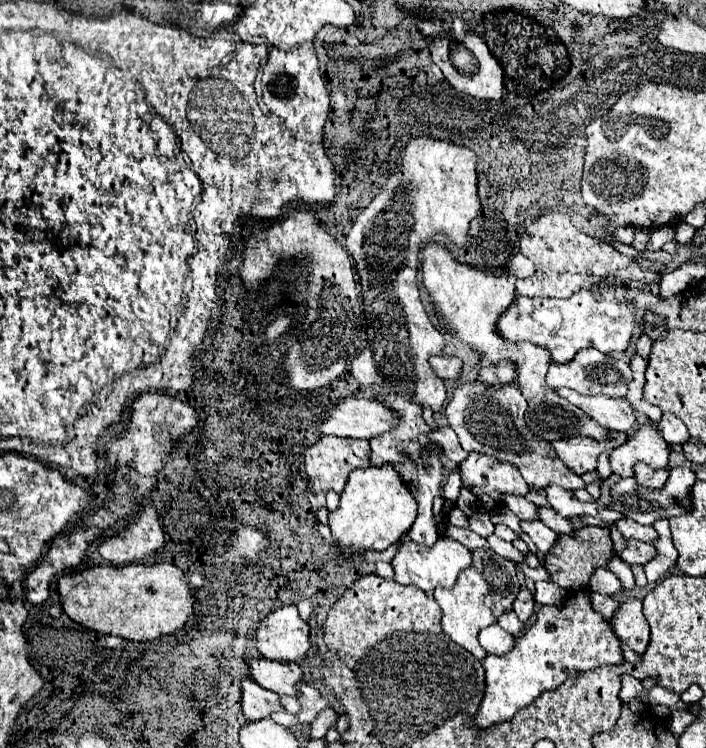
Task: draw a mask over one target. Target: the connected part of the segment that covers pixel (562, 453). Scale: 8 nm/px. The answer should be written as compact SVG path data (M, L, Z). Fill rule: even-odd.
M615 432L613 440L605 440L605 442L597 442L593 438L583 438L583 436L573 436L565 440L555 440L553 448L571 472L575 472L577 476L583 476L585 472L591 472L597 468L597 456L601 452L617 448L621 442L625 442L625 438L627 434L623 432Z

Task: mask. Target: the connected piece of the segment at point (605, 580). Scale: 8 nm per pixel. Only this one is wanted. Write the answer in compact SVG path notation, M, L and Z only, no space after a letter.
M605 568L595 570L595 574L589 580L589 588L593 592L607 594L607 596L617 596L617 594L621 594L625 590L623 584L621 584L621 580L611 570L605 570Z

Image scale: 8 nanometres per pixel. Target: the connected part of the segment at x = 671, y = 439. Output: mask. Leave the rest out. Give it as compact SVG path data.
M663 414L661 422L657 424L661 436L665 438L667 444L675 446L675 444L685 444L689 440L689 432L687 432L687 426L677 418L677 416L671 416L671 414Z

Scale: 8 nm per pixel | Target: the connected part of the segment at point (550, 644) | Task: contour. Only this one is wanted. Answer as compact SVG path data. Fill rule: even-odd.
M573 592L567 606L543 606L537 612L537 622L515 642L515 648L505 656L489 654L483 660L485 668L485 696L473 716L475 728L489 728L493 724L511 720L517 710L529 706L541 692L553 690L567 678L575 680L579 674L605 666L623 664L623 650L609 622L597 614L587 596Z

